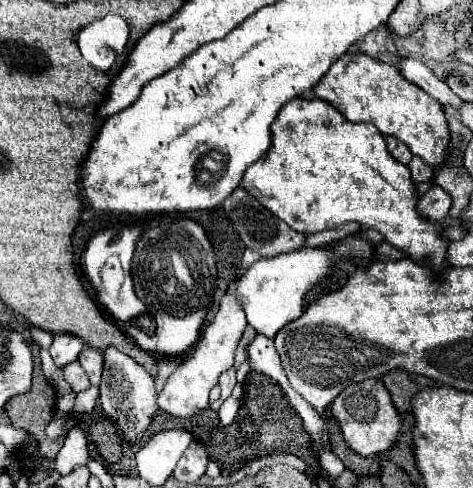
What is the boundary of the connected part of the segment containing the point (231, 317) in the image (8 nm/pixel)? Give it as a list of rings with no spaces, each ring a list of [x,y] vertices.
[[[226,293],[222,297],[220,309],[212,323],[204,327],[200,339],[192,347],[192,351],[186,355],[186,359],[180,363],[180,367],[168,377],[164,389],[158,393],[158,409],[166,411],[174,417],[192,417],[194,413],[208,407],[208,393],[218,383],[218,375],[234,365],[234,355],[238,349],[238,341],[242,339],[242,331],[246,327],[246,317],[242,307],[238,307],[238,301],[234,293]]]

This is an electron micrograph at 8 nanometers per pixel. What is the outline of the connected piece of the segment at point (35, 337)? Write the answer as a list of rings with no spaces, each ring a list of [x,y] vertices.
[[[32,327],[32,329],[30,329],[30,335],[32,335],[32,341],[34,341],[36,345],[40,345],[40,349],[48,349],[50,343],[52,343],[52,333],[50,333],[50,331]]]

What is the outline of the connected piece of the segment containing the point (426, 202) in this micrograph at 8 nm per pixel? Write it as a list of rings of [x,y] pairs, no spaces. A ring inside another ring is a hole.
[[[432,187],[418,203],[418,209],[424,217],[440,223],[446,219],[450,207],[452,207],[452,197],[442,187]]]

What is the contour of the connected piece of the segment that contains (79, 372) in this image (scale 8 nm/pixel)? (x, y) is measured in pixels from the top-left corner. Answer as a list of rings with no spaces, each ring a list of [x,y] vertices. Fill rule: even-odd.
[[[78,361],[66,365],[66,367],[62,369],[62,373],[64,373],[64,381],[72,387],[72,391],[80,393],[80,391],[84,391],[84,389],[90,387],[90,381],[88,381],[88,377],[86,377],[86,373],[84,373],[84,369],[80,367]]]

